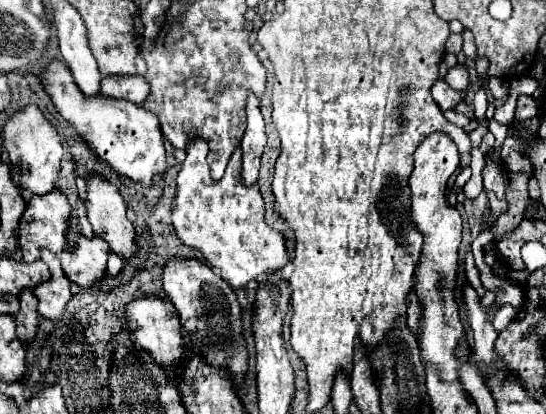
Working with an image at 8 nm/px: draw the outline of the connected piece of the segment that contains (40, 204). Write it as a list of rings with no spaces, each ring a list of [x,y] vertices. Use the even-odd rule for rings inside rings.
[[[52,190],[50,194],[44,194],[42,198],[32,196],[28,200],[28,208],[22,216],[20,222],[20,232],[18,232],[18,242],[20,242],[20,250],[24,254],[24,262],[36,262],[40,260],[40,250],[48,248],[54,254],[60,254],[64,250],[70,250],[70,242],[68,242],[68,218],[72,214],[72,208],[64,196],[64,192],[60,190]]]

